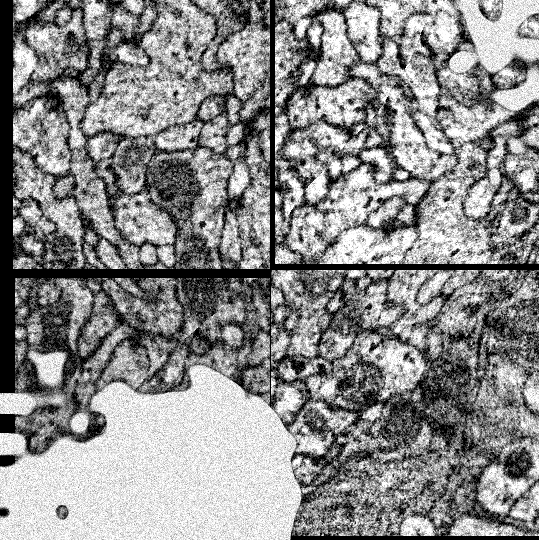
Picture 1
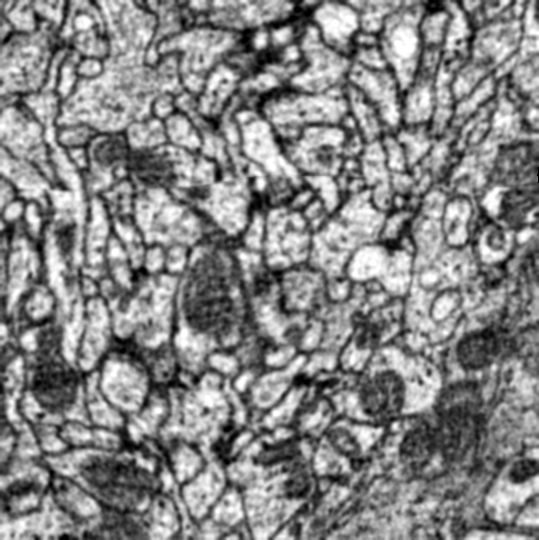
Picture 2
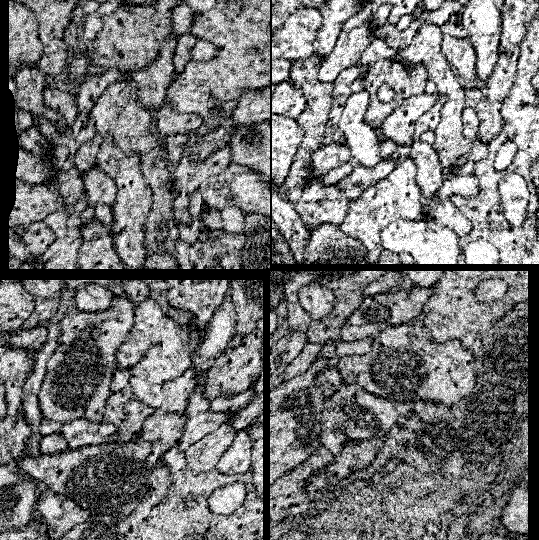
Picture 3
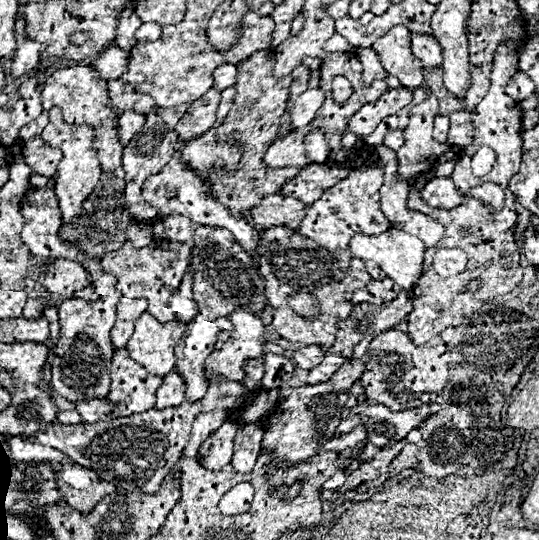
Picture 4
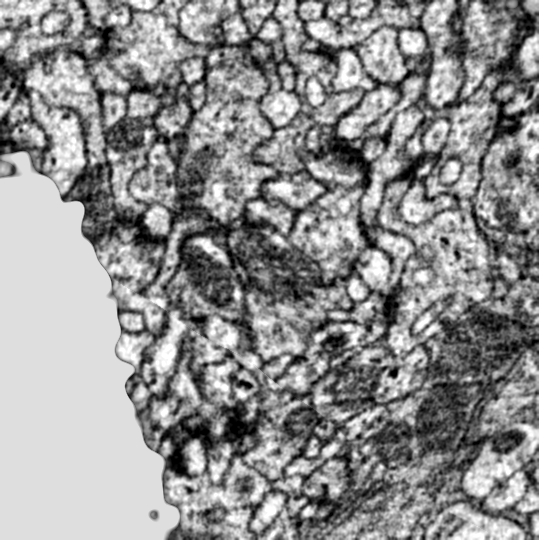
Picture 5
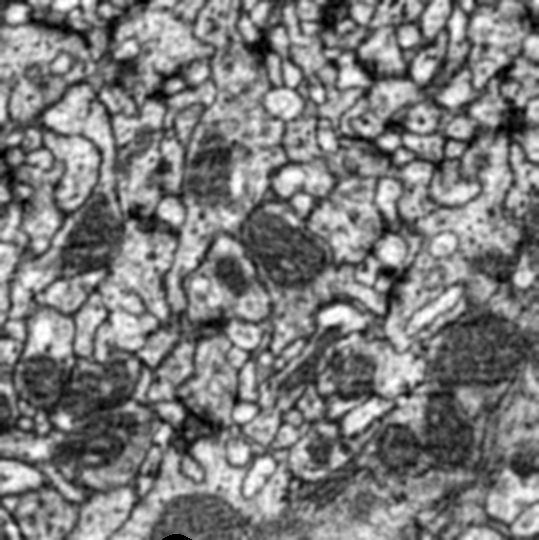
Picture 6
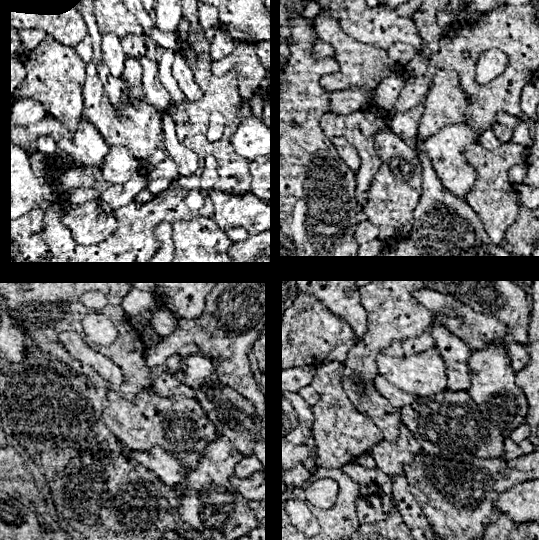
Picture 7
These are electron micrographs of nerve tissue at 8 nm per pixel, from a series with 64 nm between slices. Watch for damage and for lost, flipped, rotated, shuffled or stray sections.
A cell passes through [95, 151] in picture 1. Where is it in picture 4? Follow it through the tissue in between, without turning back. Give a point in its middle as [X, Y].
[123, 101]

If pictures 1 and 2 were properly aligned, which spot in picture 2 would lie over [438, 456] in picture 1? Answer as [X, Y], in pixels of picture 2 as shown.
[449, 471]

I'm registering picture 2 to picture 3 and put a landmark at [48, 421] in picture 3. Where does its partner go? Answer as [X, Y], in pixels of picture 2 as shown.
[39, 425]

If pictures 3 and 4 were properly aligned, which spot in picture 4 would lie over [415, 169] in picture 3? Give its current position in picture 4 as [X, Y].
[378, 171]

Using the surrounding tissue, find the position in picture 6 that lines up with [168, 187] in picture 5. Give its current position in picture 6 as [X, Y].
[181, 179]

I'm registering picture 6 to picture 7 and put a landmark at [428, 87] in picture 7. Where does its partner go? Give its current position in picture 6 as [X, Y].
[101, 93]

